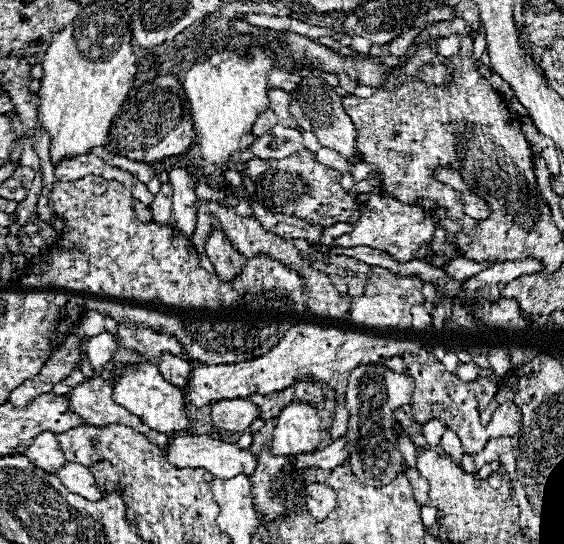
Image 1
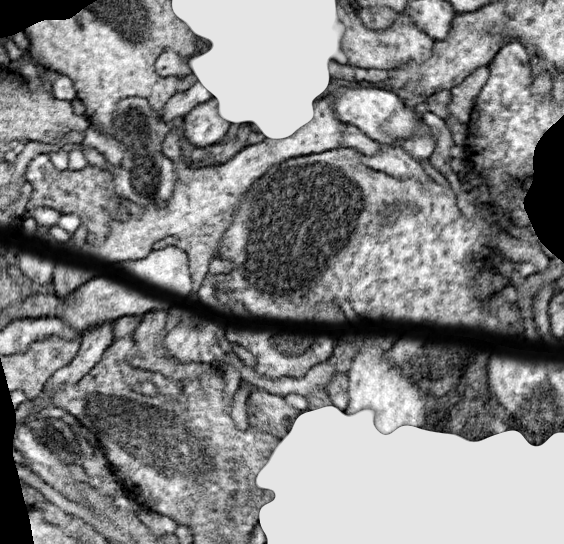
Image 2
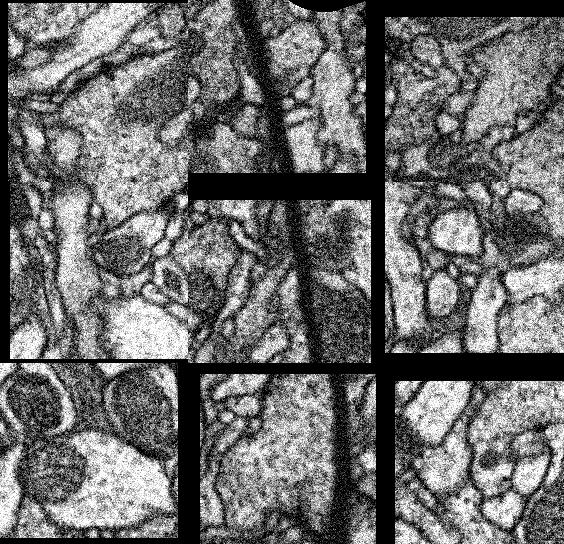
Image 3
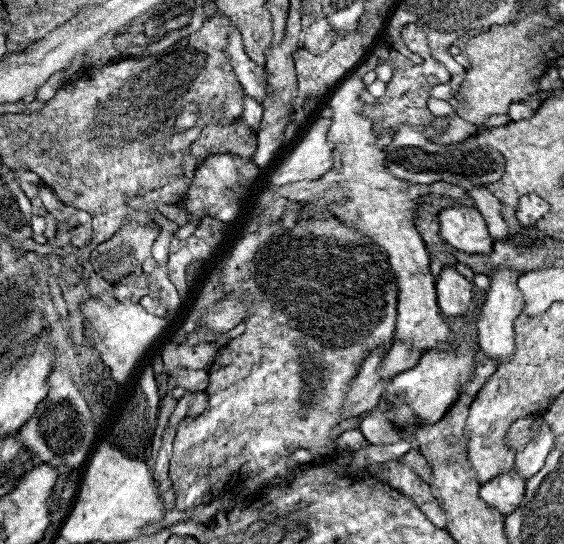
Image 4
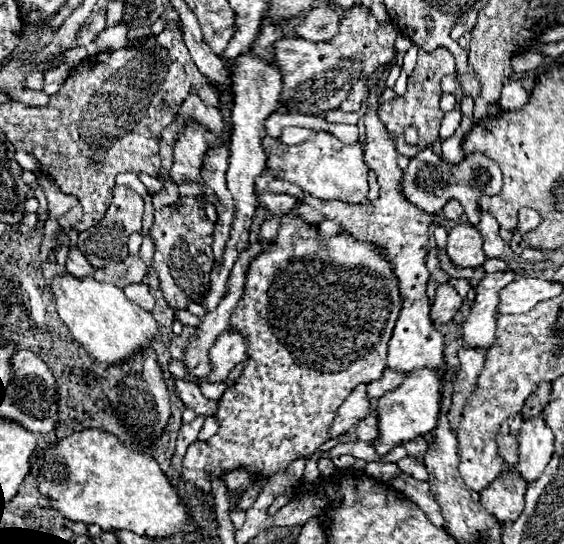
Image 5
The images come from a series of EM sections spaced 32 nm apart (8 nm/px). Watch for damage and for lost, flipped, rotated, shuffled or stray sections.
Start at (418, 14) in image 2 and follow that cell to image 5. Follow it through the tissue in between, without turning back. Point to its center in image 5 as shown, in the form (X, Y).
(506, 506)

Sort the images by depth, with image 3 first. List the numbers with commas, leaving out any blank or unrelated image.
3, 1, 4, 2, 5

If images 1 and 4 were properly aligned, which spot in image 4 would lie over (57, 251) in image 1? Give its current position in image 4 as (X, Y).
(243, 491)

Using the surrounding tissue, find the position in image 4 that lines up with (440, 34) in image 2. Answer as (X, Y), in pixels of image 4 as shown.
(485, 493)

